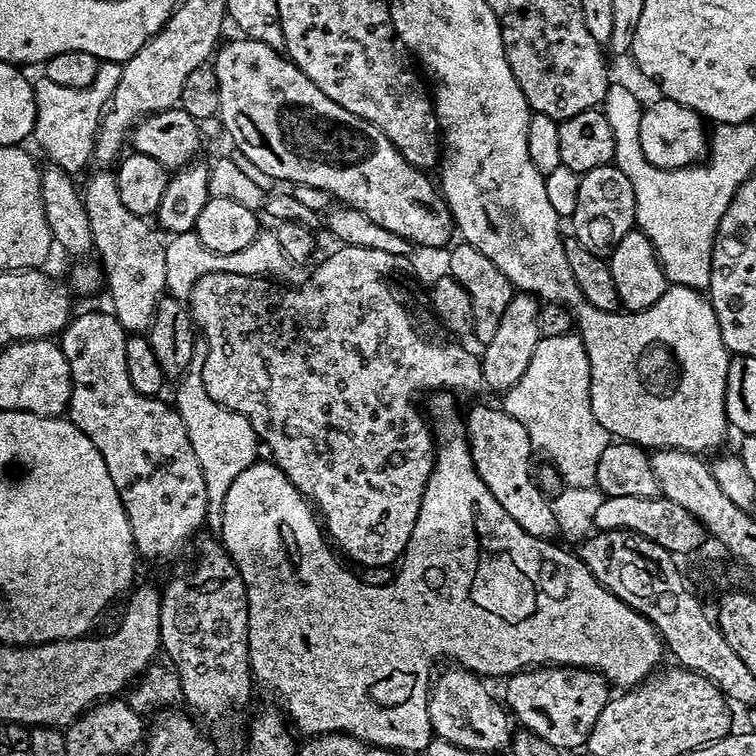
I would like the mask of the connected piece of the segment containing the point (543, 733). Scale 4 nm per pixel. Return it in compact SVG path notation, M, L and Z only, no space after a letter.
M533 666L509 675L506 683L506 704L511 715L520 719L519 727L529 728L561 750L587 745L590 730L610 699L609 681L599 672L582 667Z

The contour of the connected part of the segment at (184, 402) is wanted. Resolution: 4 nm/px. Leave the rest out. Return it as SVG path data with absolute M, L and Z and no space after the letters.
M197 350L190 358L190 364L184 375L179 377L174 407L190 434L190 446L194 446L194 455L198 457L198 466L202 466L202 478L206 478L206 498L209 509L223 509L226 490L230 490L234 478L242 470L257 463L256 444L258 437L254 426L242 414L214 402L206 394L206 382L202 382L202 365L206 362L206 351Z

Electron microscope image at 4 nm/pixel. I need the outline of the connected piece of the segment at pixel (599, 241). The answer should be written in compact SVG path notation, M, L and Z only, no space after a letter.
M615 163L603 164L583 173L578 186L577 206L570 217L570 223L572 223L571 235L578 242L582 242L586 250L597 254L611 253L612 248L618 246L618 242L622 242L622 238L626 238L626 234L636 228L636 199L634 186L630 186L630 178L626 178L626 174L622 174L622 170L617 168Z

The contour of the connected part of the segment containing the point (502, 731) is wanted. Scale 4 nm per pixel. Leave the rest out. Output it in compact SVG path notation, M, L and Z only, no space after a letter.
M450 666L440 677L435 677L428 698L428 722L435 735L477 754L507 749L510 744L509 713L505 705L492 697L485 681L461 666Z

